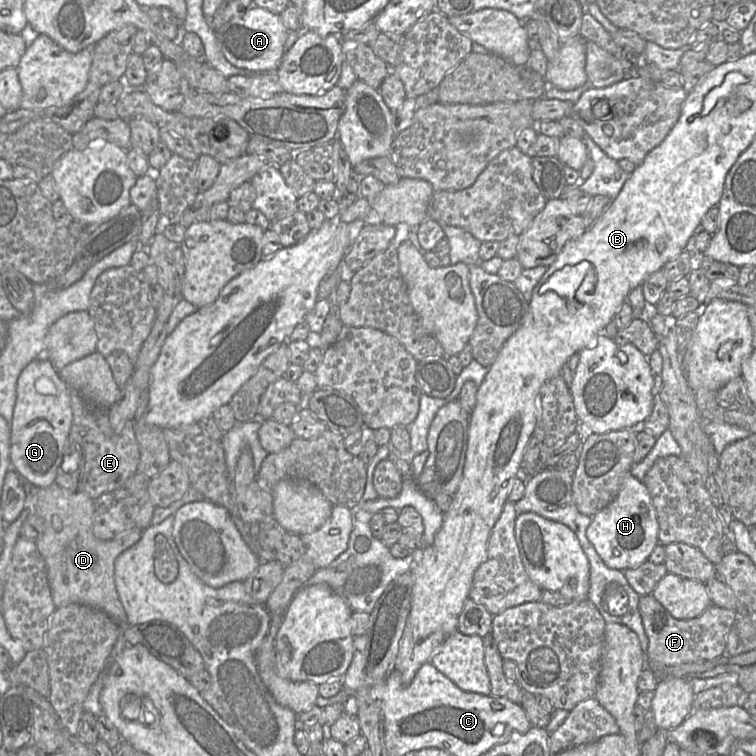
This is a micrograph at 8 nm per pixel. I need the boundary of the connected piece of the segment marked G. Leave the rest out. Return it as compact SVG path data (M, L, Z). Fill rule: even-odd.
M46 357L31 361L21 372L17 381L17 398L10 425L10 461L21 479L25 479L37 488L50 487L55 483L57 470L68 446L68 436L73 421L71 390L59 376L58 370Z

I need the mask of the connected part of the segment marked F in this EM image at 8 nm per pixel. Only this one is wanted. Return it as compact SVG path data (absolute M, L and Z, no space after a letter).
M651 594L639 597L638 608L648 638L646 661L666 666L714 660L723 656L727 636L737 619L736 611L711 604L696 618L678 620L672 617Z

